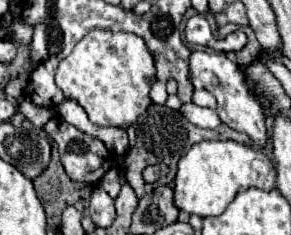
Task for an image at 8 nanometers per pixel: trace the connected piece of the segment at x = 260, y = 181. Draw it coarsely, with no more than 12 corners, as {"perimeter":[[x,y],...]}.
{"perimeter":[[199,142],[175,176],[175,206],[219,216],[247,188],[273,190],[257,148]]}

